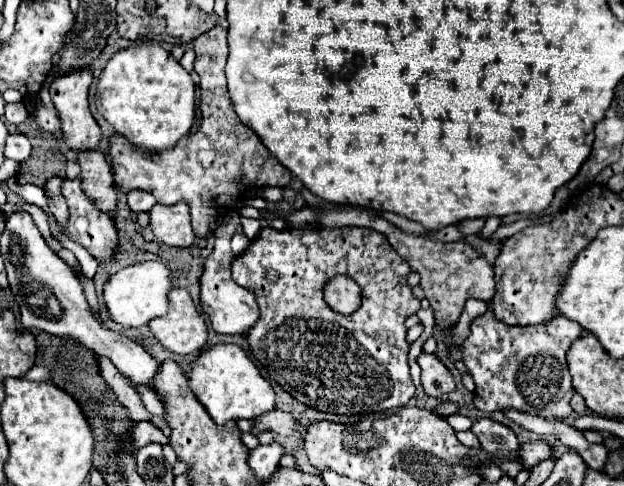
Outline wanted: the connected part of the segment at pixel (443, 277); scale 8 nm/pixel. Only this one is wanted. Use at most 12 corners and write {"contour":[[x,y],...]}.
{"contour":[[324,208],[324,228],[386,234],[422,276],[436,324],[458,322],[468,298],[490,302],[488,262],[464,242],[404,234],[376,212]]}

